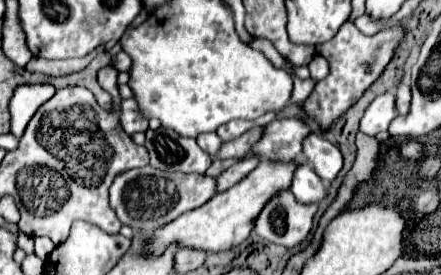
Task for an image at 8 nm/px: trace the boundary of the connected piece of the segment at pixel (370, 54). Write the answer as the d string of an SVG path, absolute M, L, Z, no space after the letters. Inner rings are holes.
M351 21L341 25L341 29L331 41L327 41L325 45L317 45L317 53L329 61L331 71L325 77L325 81L319 81L315 85L311 97L307 97L307 101L303 103L303 109L307 111L307 115L311 115L321 125L321 129L327 129L383 73L385 65L391 61L393 51L401 43L401 39L403 39L403 33L401 29L395 29L395 27L383 29L375 33L373 37L363 37Z

